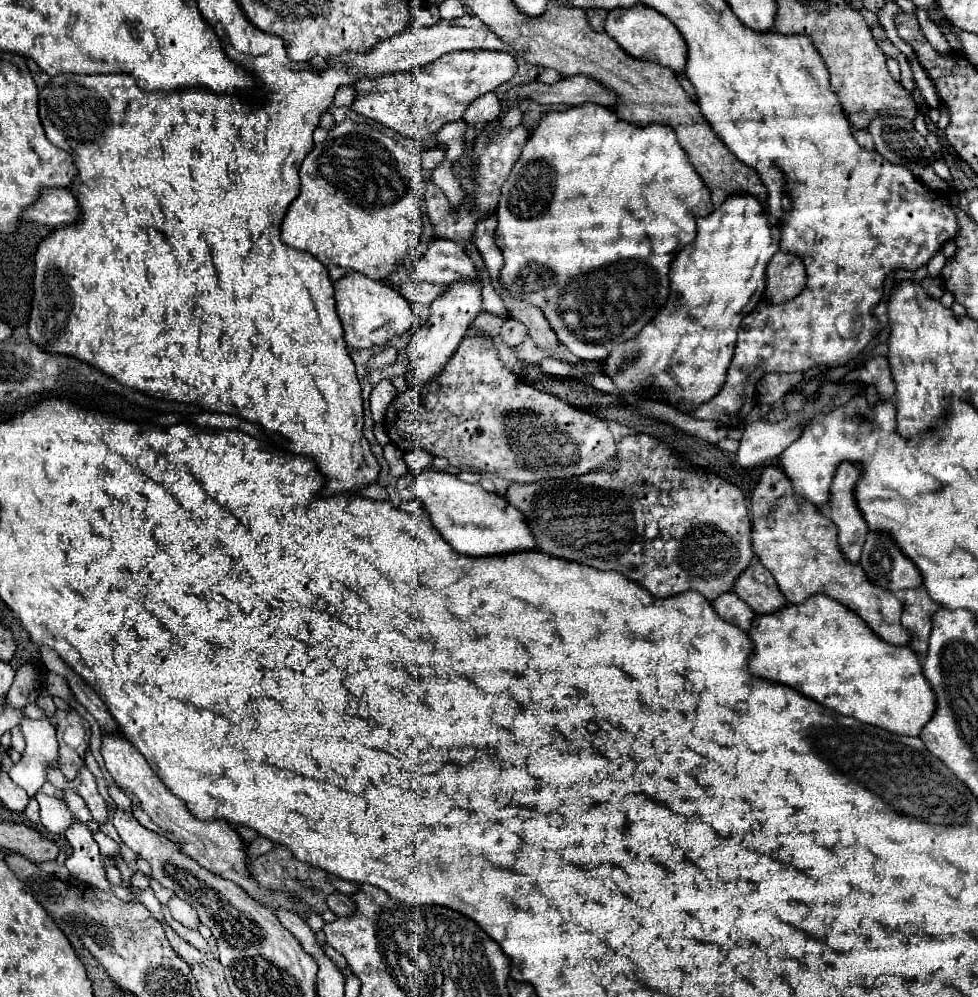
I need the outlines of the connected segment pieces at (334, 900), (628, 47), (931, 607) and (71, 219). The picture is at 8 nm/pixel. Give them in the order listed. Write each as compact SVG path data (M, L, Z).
M332 894L328 896L328 908L336 914L336 916L350 916L354 910L356 910L356 904L352 900L352 896L346 896L346 894Z
M638 2L636 6L628 8L628 10L610 10L604 30L608 32L608 36L612 40L616 40L616 44L628 56L638 58L638 60L658 62L660 66L666 66L666 68L674 70L676 74L684 74L688 46L686 46L682 34L678 32L678 28L666 16L656 12L654 8L648 8L646 4Z
M924 586L912 588L904 594L904 614L902 614L902 626L914 634L910 648L918 654L926 652L930 626L932 626L932 614L940 608L936 604Z
M44 190L44 194L32 204L28 210L24 210L24 220L36 222L36 224L48 224L48 226L68 226L80 220L80 208L70 190Z

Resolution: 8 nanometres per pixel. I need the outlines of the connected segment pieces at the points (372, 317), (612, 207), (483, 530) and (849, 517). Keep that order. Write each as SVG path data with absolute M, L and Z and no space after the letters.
M346 274L334 284L336 288L336 308L344 326L344 342L348 348L374 348L386 344L390 338L404 334L414 322L416 314L406 298L386 282L376 282L364 278L362 274Z
M582 104L572 106L568 110L556 112L544 112L538 124L532 128L526 146L522 148L522 154L518 162L512 168L512 174L502 186L500 202L498 202L498 228L496 228L496 244L502 250L502 256L506 260L502 270L502 282L512 290L512 294L520 294L520 298L528 298L528 302L540 306L544 316L548 318L552 330L556 332L558 340L580 360L604 360L612 346L618 346L620 342L632 338L640 332L644 324L652 320L652 316L664 306L668 298L668 270L670 262L674 260L674 254L678 254L684 246L692 244L696 238L696 220L694 216L706 216L712 212L712 200L710 190L702 182L700 174L688 160L688 154L680 146L676 134L672 128L664 124L650 124L650 126L638 126L632 122L626 122L618 118L616 112L596 106L596 104Z
M424 470L414 482L416 496L424 502L432 524L442 538L464 556L494 556L536 550L536 538L528 530L524 514L510 506L504 496L486 492L480 484L462 482L446 472Z
M844 462L844 464L848 466L840 466L834 474L830 500L826 504L826 514L838 526L840 550L846 554L848 560L858 562L866 534L868 534L868 524L864 522L864 516L858 510L858 504L854 498L854 488L856 488L856 482L860 480L860 472L852 472L850 462Z

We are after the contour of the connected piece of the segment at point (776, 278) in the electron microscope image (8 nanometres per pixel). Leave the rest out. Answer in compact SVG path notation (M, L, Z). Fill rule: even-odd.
M776 252L766 268L766 290L764 298L772 304L788 302L796 298L806 284L804 264L794 254Z

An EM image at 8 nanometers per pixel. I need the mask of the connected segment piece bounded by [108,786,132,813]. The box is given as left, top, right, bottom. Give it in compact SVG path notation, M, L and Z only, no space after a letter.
M110 786L108 792L117 808L124 810L124 812L132 813L130 799L117 786Z

